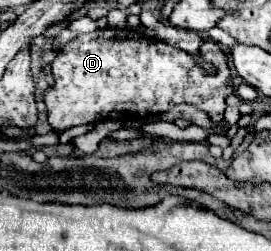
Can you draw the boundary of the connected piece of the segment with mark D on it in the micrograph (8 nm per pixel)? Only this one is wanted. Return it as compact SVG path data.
M105 28L79 34L75 40L63 44L61 52L51 62L55 84L43 94L49 124L55 130L67 130L107 118L137 120L163 114L177 104L193 104L207 112L213 122L221 122L227 108L225 98L233 94L233 86L227 86L231 78L227 56L219 44L211 40L205 40L199 52L217 68L215 74L205 74L189 52L161 40L147 40L143 36L129 38L127 30Z

